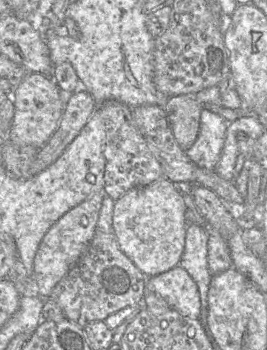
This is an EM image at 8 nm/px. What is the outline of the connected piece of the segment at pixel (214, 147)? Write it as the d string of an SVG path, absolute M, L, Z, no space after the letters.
M206 111L201 113L201 130L199 134L199 138L194 142L194 144L185 151L185 154L199 167L205 168L211 171L214 171L221 156L222 148L224 145L224 140L226 136L226 131L228 125L233 121L227 121L222 116L220 116L218 113L215 113L213 111Z

